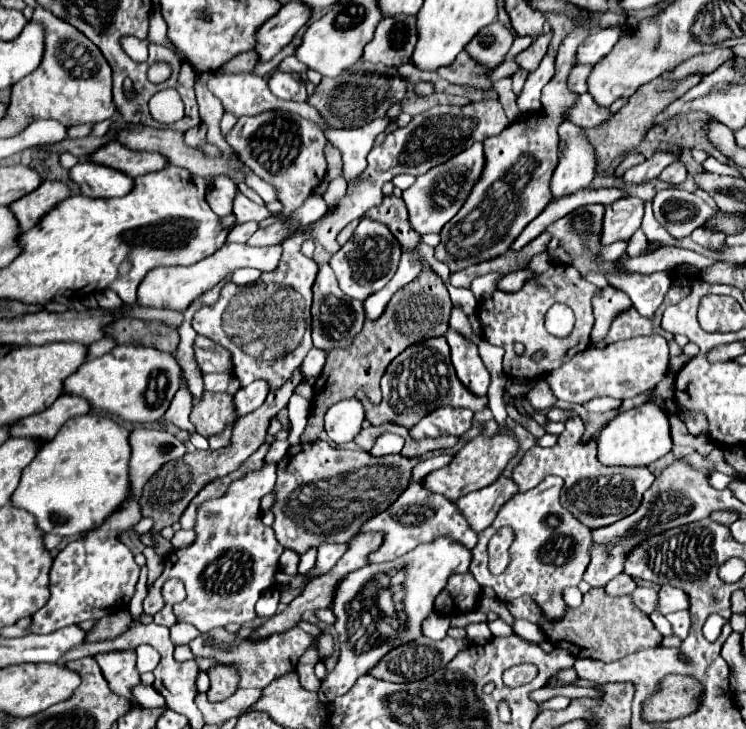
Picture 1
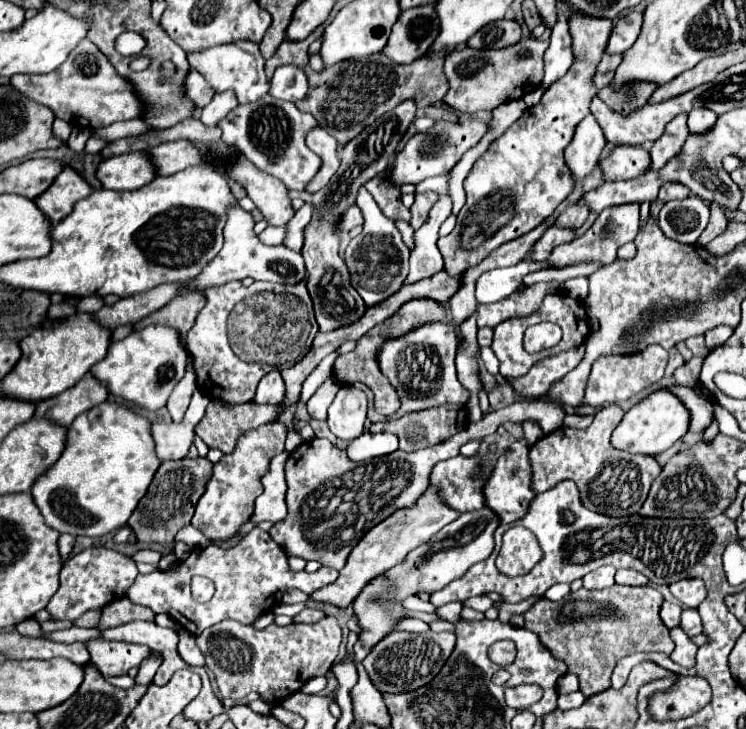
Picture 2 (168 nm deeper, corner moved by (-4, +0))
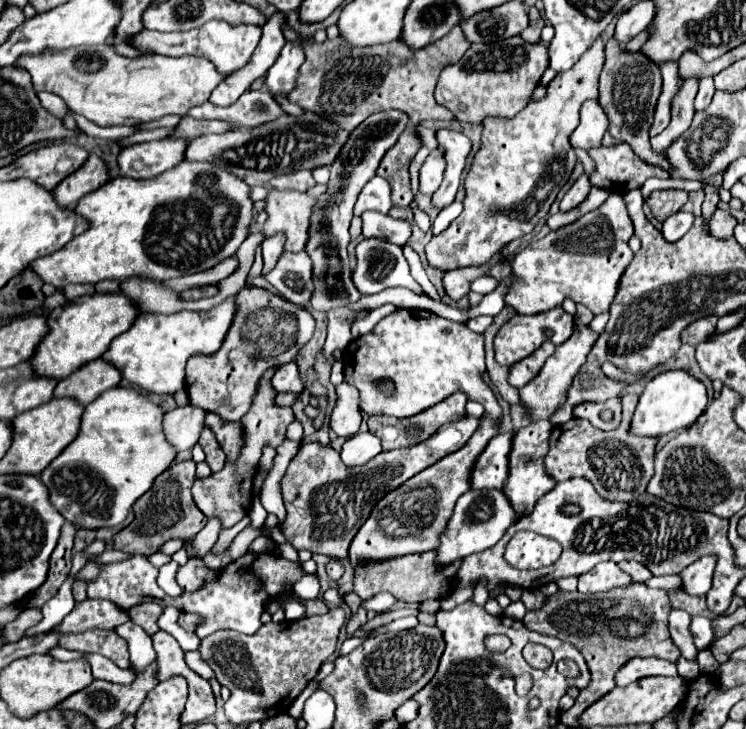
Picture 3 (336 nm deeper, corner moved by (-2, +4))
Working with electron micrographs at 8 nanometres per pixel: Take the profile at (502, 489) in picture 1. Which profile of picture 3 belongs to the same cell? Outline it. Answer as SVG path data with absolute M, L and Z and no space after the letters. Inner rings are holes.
M537 420L537 422L531 422L529 426L521 428L515 438L513 438L513 450L511 450L511 456L509 456L509 464L511 464L511 470L509 470L509 480L503 488L503 492L509 496L515 512L519 516L525 516L533 510L533 506L537 504L537 500L547 494L549 490L555 488L555 480L545 472L545 456L547 456L547 450L549 450L549 436L551 436L551 422L549 420Z

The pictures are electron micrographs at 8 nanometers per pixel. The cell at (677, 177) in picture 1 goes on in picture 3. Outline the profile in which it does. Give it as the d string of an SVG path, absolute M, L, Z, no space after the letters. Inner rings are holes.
M653 190L645 200L657 222L663 222L671 214L679 212L685 202L687 202L685 190Z

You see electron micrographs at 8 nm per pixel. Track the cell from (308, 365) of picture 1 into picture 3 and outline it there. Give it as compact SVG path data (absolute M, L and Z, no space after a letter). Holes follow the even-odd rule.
M385 304L385 306L381 306L381 308L377 308L377 310L373 310L373 312L369 312L365 318L361 318L361 320L357 320L355 324L353 324L353 328L351 328L351 332L353 332L353 336L357 338L357 336L361 336L361 334L365 334L365 332L369 332L383 316L387 316L387 314L391 314L393 310L396 310L393 304Z

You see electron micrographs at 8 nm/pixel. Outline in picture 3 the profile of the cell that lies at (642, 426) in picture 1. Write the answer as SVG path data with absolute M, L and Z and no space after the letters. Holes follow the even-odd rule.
M667 370L657 374L653 380L647 382L633 422L631 422L631 432L635 436L653 436L653 438L661 438L663 434L675 432L675 430L683 430L687 426L693 424L693 420L697 420L705 408L707 408L709 396L707 396L707 388L701 380L697 380L695 376L691 376L685 370Z

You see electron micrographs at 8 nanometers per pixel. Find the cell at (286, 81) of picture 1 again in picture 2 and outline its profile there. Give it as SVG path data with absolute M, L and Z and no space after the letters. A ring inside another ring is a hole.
M279 66L271 78L271 96L297 102L307 96L307 76L297 66Z

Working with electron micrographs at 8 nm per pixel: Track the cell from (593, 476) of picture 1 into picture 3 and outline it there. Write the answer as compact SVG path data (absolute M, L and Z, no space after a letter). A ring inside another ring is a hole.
M625 394L621 398L623 404L623 422L617 430L605 432L589 424L589 420L573 418L567 424L555 426L551 434L551 448L545 458L547 474L553 476L557 482L569 480L573 476L583 476L589 480L595 490L609 498L609 500L621 500L627 502L631 498L637 498L641 492L645 492L651 476L653 476L653 456L655 456L655 444L657 438L651 436L633 436L629 432L629 420L633 418L635 406L639 396L637 394Z

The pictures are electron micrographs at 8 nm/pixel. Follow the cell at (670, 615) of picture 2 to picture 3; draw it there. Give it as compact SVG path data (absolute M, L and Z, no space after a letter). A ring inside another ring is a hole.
M671 610L671 614L669 614L669 632L671 632L673 642L681 650L681 656L687 658L687 660L695 660L699 650L693 644L693 636L689 632L689 620L691 620L691 616L685 610Z

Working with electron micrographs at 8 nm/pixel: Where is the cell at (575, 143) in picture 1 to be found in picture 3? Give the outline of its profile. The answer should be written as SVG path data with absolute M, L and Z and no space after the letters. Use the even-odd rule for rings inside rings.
M597 98L587 100L581 108L581 124L571 134L571 146L583 148L583 150L601 146L601 138L607 132L607 124L609 124L607 116L599 106Z

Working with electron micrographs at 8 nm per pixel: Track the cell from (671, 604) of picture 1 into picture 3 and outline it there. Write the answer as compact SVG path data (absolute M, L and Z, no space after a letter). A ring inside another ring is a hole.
M701 556L701 560L695 560L693 564L689 564L679 574L683 578L683 590L691 596L707 594L711 588L715 564L717 564L717 556Z

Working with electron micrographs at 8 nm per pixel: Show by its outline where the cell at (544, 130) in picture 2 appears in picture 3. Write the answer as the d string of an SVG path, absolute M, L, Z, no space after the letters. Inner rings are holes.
M595 40L595 44L581 56L581 60L567 72L561 72L549 86L547 96L543 100L529 102L515 118L501 120L501 118L487 118L483 124L483 138L481 150L475 154L471 172L465 180L467 196L463 200L463 212L451 222L451 226L441 232L439 236L431 238L425 246L427 262L443 272L455 270L461 266L483 266L487 264L493 254L501 252L509 242L529 234L541 218L547 216L557 192L565 186L571 176L571 170L577 162L575 150L571 150L569 136L579 124L579 110L581 104L589 98L597 98L597 82L605 62L603 54L603 40Z

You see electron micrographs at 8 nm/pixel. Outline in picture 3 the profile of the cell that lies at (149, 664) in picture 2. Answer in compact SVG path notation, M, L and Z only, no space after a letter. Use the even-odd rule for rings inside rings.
M125 622L125 624L117 626L115 632L127 640L127 646L131 652L131 662L137 668L145 668L157 658L153 646L151 646L151 636L135 622Z

